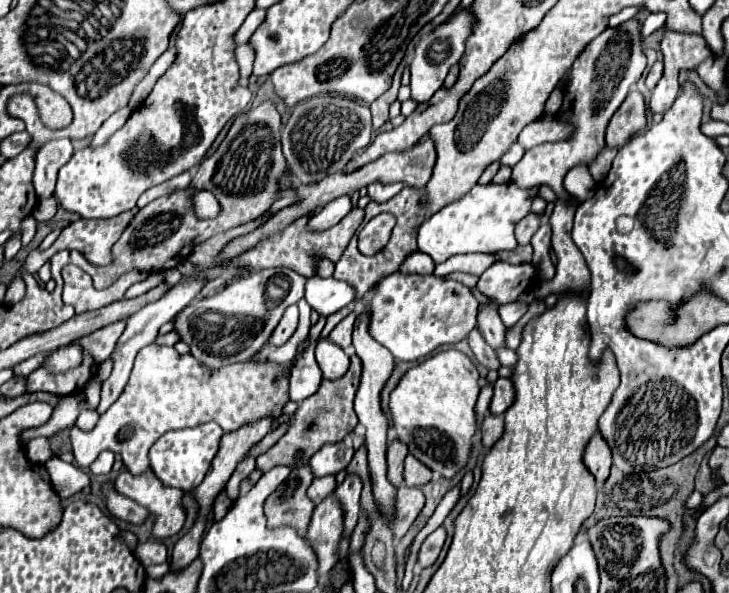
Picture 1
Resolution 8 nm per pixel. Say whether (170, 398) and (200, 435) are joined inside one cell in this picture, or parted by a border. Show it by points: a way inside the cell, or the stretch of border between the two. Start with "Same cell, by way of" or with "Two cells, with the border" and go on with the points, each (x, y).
Two cells, with the border (152, 469), (149, 460), (151, 446), (163, 434), (169, 433), (171, 430), (194, 428), (207, 422), (216, 422), (226, 433)

